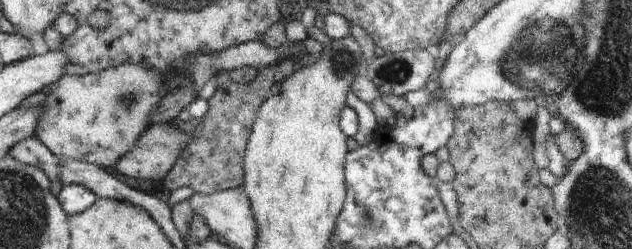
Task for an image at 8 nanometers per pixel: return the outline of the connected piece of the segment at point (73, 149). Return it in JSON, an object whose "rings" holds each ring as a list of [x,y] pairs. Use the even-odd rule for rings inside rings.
{"rings":[[[127,62],[127,64],[120,64],[117,68],[109,68],[97,74],[69,75],[65,73],[50,87],[51,92],[47,94],[45,103],[41,105],[43,112],[35,128],[35,138],[43,142],[61,162],[86,162],[104,169],[115,166],[115,162],[127,154],[137,144],[137,140],[142,138],[150,125],[151,112],[167,93],[169,80],[163,80],[163,76],[159,76],[155,70],[147,66]]]}

